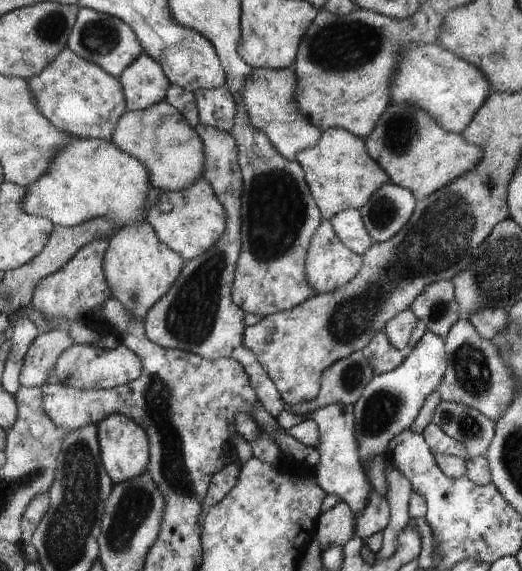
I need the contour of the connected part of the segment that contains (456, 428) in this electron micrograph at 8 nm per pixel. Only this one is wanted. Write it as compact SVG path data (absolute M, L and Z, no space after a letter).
M440 401L433 414L433 423L466 447L466 460L485 456L497 422L486 418L481 411L456 402Z

